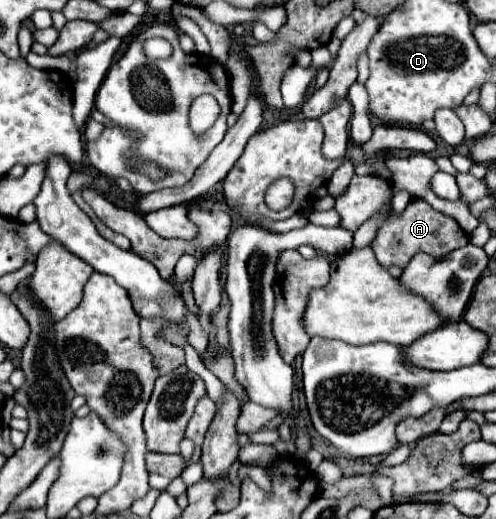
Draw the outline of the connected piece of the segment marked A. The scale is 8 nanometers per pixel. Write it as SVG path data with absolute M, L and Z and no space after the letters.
M411 198L411 202L407 204L407 208L403 212L397 214L391 208L386 212L385 219L377 228L377 236L373 238L373 242L369 246L375 252L375 258L379 260L379 264L383 264L385 268L395 266L395 264L405 268L409 264L409 258L413 258L417 252L427 252L435 258L441 258L465 244L469 244L469 234L463 232L463 228L457 224L457 220L453 220L451 216L447 216L443 212L437 212L423 198Z

